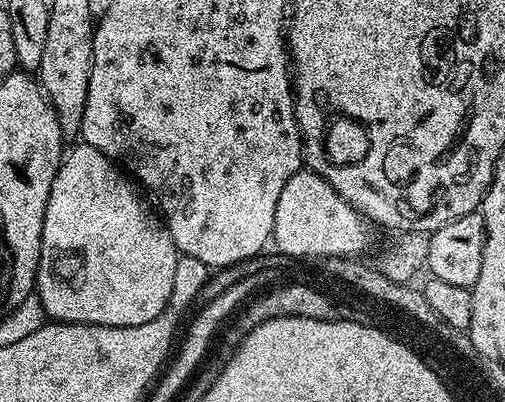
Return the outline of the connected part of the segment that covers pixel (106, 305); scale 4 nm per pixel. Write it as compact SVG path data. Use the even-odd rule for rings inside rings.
M79 144L76 150L66 151L47 201L39 271L35 277L35 290L50 321L86 326L136 326L149 324L149 320L166 308L175 287L177 260L181 255L162 217L143 203L130 181L97 148Z

